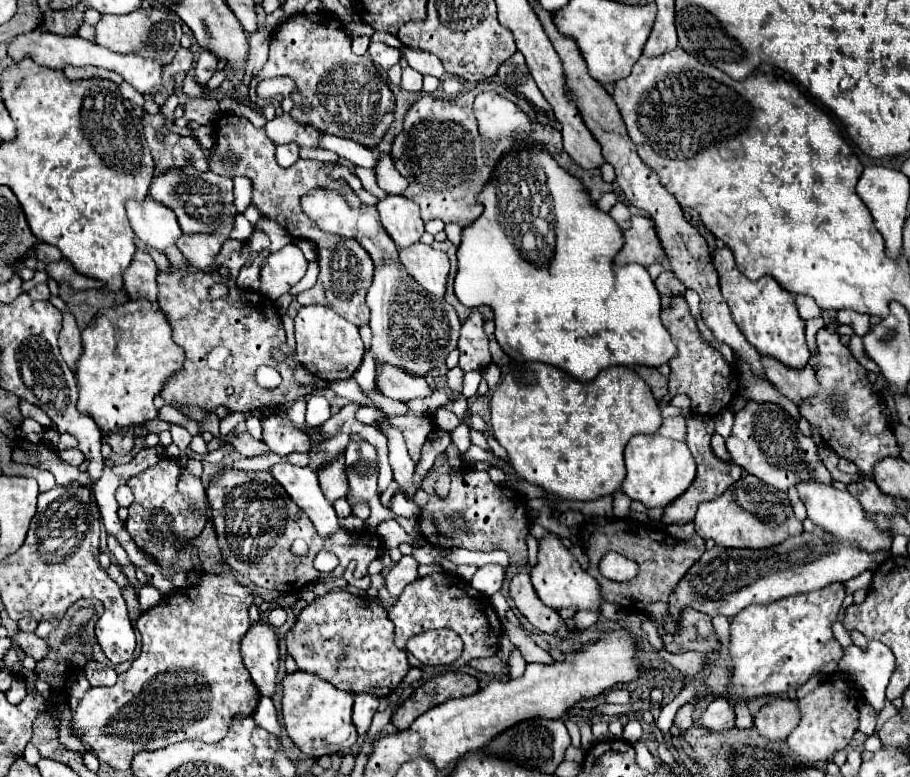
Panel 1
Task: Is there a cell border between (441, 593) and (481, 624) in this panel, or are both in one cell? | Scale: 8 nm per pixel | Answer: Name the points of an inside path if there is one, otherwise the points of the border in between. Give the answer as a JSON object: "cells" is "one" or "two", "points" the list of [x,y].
{"cells":"one","points":[[464,622]]}

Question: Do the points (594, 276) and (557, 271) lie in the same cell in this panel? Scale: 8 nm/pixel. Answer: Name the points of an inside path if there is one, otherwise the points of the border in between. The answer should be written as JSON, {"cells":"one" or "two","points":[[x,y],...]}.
{"cells":"one","points":[[574,279]]}

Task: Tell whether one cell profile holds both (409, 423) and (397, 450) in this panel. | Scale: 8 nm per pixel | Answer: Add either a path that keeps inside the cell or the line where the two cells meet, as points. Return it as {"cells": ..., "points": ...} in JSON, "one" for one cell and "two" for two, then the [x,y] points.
{"cells":"two","points":[[386,416],[385,423],[389,427],[395,428],[397,431],[401,432],[401,435],[404,437],[410,458],[414,461],[414,464],[416,465]]}

